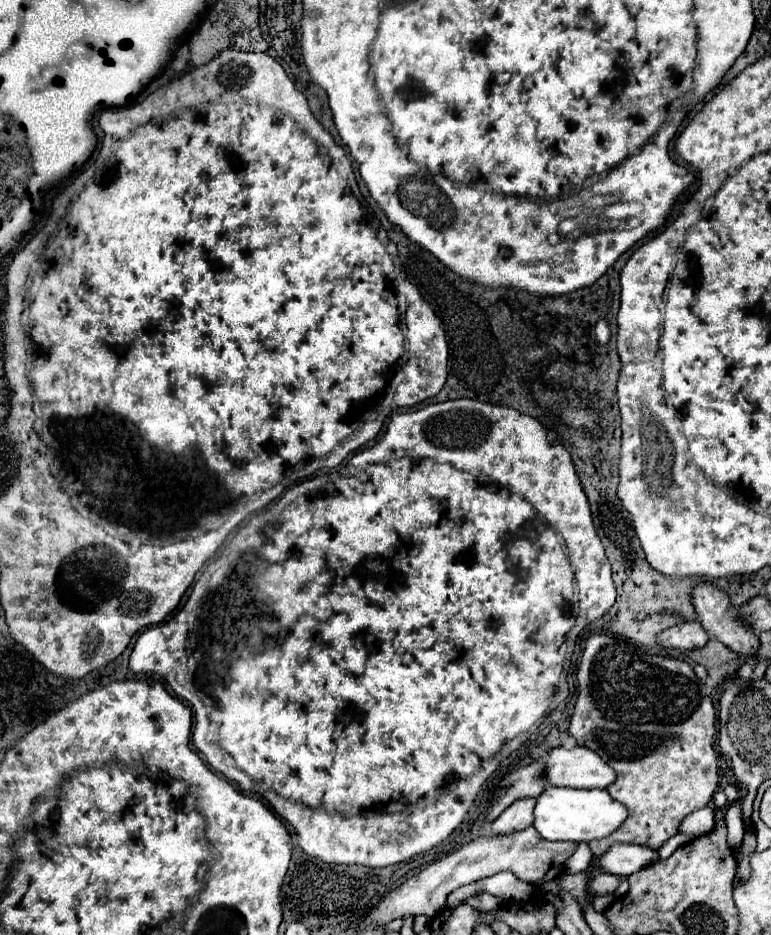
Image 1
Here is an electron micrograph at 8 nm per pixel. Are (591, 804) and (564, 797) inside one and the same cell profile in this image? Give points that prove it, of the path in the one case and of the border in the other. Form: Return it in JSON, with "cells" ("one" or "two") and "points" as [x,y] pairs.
{"cells":"one","points":[[577,801]]}

